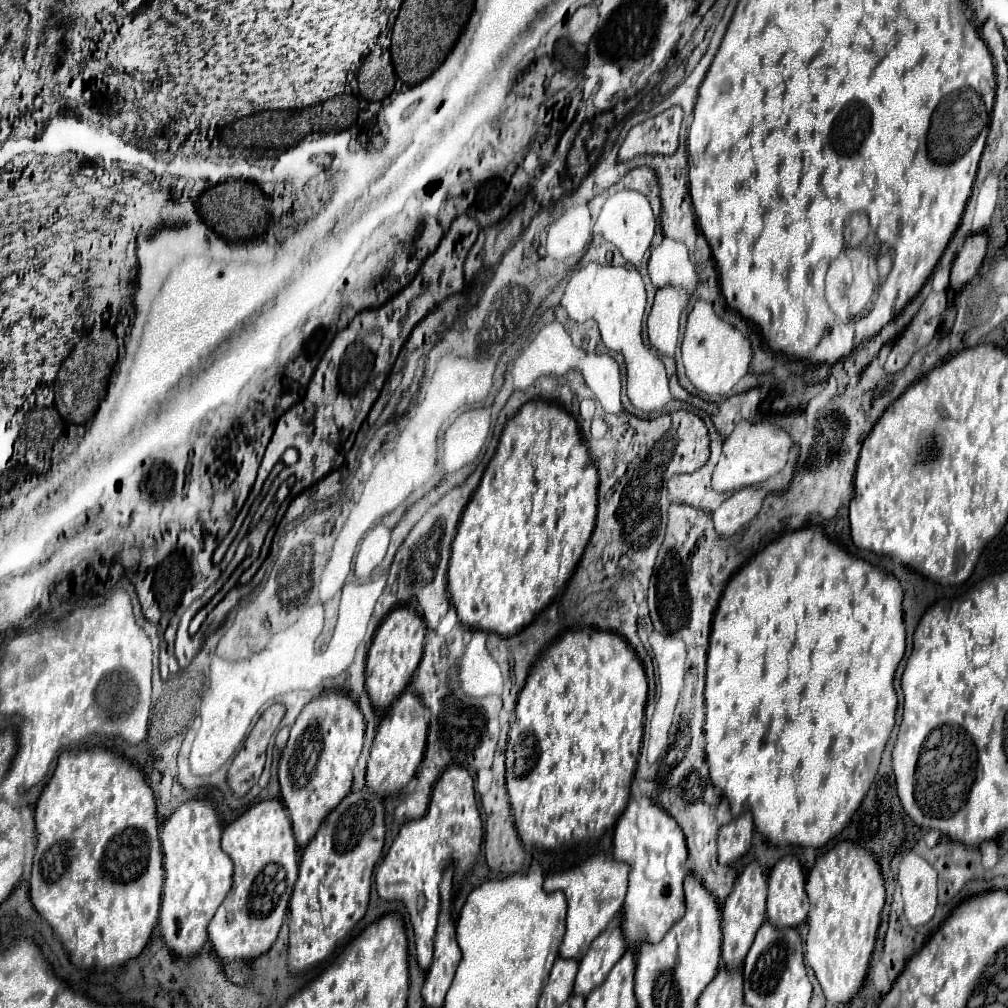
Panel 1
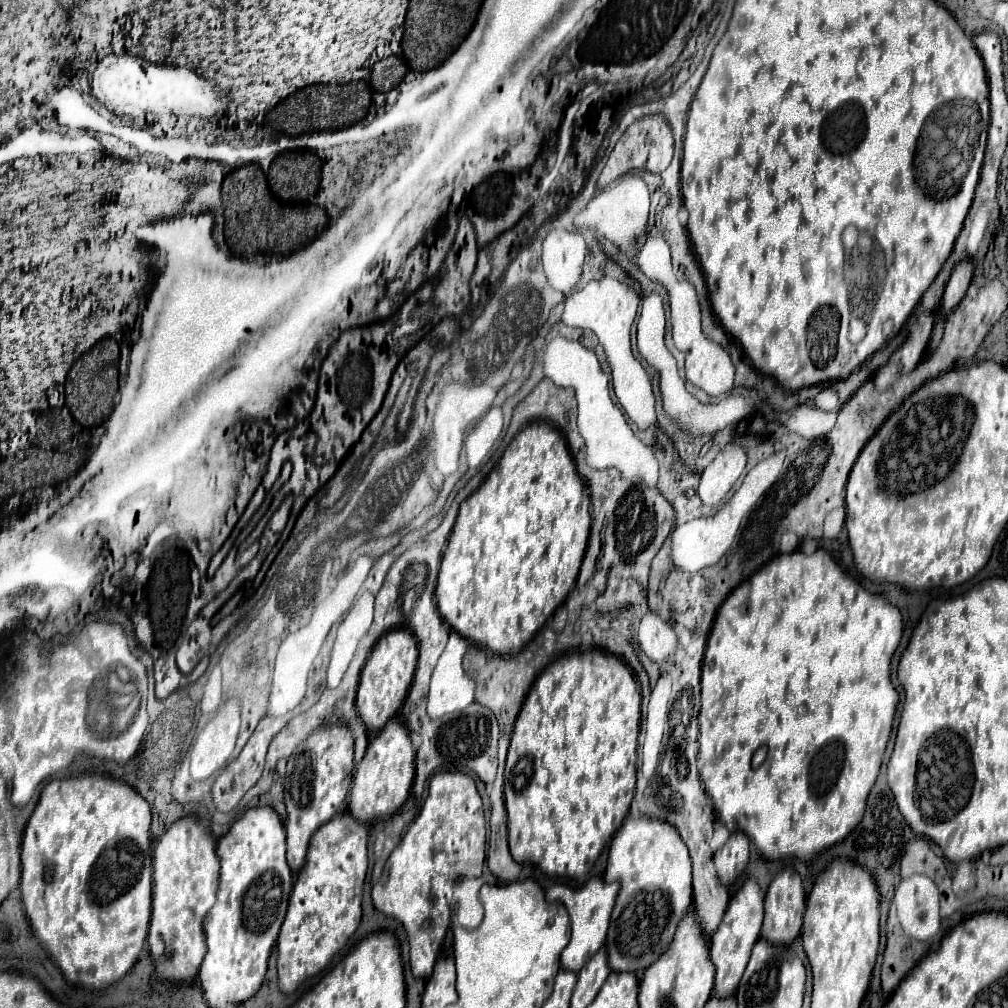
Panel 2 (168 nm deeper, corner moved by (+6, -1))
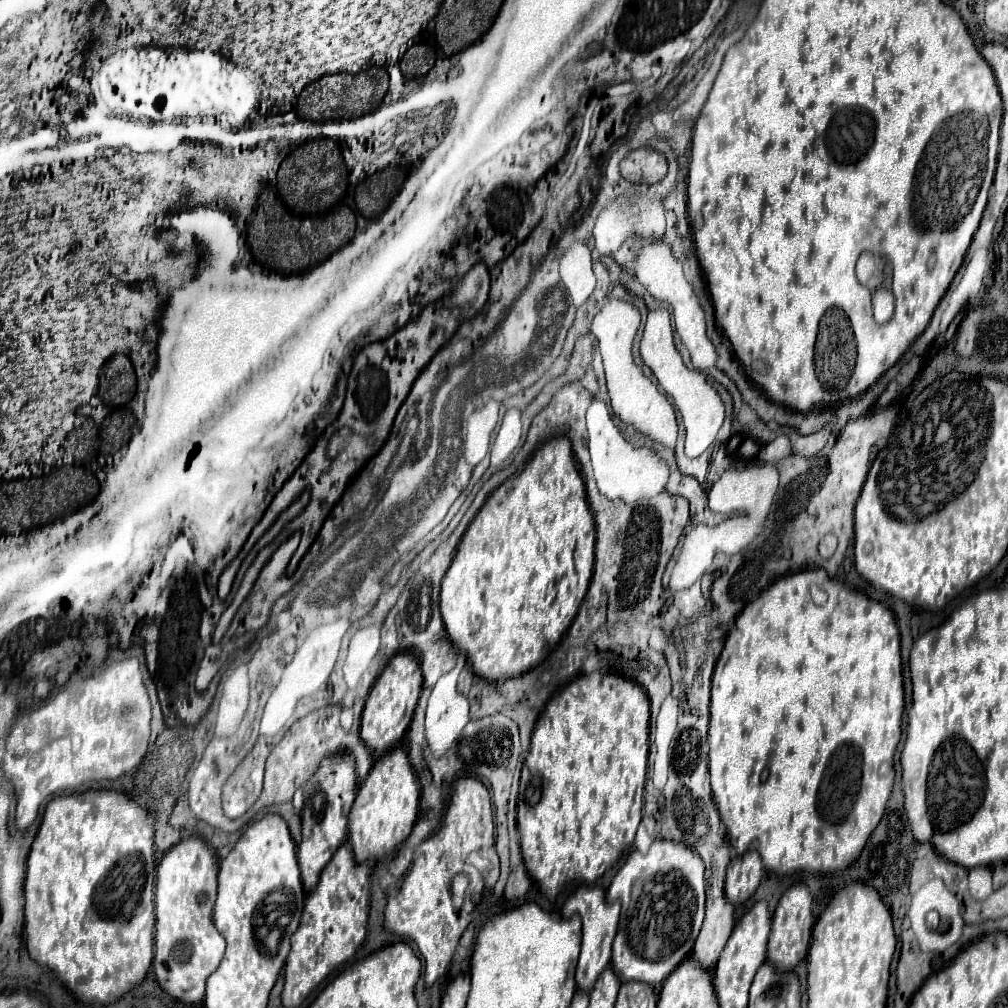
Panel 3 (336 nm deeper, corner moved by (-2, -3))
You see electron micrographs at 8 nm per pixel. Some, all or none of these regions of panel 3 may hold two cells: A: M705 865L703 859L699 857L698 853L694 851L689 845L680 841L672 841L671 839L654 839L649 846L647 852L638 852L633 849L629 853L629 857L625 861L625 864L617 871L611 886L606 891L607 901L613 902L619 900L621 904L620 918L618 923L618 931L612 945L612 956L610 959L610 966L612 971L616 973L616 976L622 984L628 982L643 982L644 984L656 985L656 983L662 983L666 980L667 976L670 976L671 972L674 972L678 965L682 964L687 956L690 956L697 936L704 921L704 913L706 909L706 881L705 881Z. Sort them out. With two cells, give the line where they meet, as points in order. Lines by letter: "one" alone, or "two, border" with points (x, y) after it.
A: one

